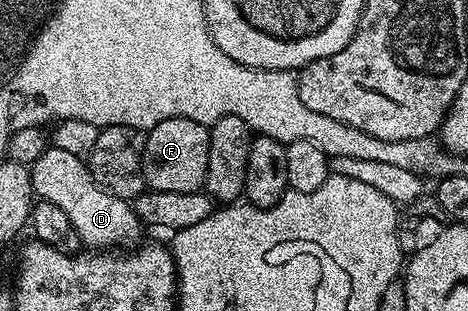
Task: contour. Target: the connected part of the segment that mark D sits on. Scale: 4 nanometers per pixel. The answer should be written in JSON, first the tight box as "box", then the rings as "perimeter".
{"box":[29,146,141,249],"perimeter":[[[48,146],[29,165],[31,172],[31,190],[39,199],[53,201],[69,217],[71,229],[80,235],[80,241],[91,249],[119,249],[123,243],[134,244],[141,230],[141,222],[132,204],[109,193],[97,181],[93,181],[86,162],[73,153],[64,153],[62,149]]]}

